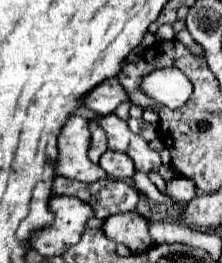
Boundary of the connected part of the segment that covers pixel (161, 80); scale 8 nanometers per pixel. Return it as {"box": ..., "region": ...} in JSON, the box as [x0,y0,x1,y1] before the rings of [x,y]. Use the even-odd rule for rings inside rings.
{"box":[142,68,192,108],"region":[[[160,68],[144,76],[142,90],[166,108],[180,108],[192,94],[192,82],[178,68]]]}

